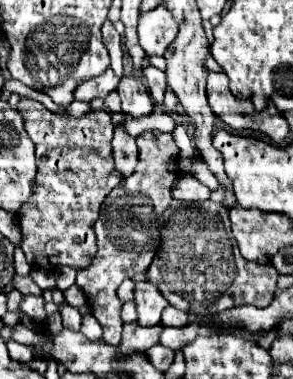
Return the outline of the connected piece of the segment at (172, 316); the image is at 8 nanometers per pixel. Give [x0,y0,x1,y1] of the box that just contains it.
[161,305,189,327]

